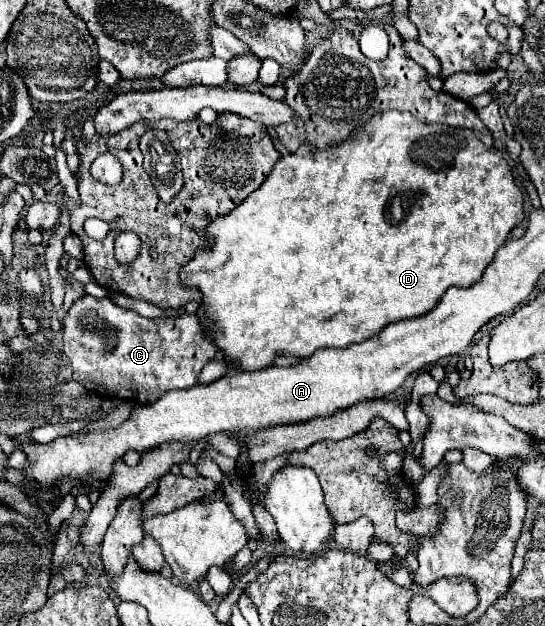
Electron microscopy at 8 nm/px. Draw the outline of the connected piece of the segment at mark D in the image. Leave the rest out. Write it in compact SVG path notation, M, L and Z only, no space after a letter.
M402 111L376 113L366 123L366 129L362 129L362 137L354 137L354 141L346 141L346 145L332 145L326 149L302 145L294 155L290 153L280 157L260 189L246 197L246 201L242 201L242 205L238 205L232 213L216 217L208 223L206 233L210 241L206 249L198 249L194 259L182 267L180 279L184 287L192 287L202 293L200 313L204 333L222 351L224 361L234 365L236 371L260 371L272 367L274 359L280 355L306 359L322 347L342 347L352 345L354 341L364 341L392 321L428 313L448 287L472 287L482 279L486 265L492 263L496 251L508 239L508 233L524 219L522 205L524 193L514 183L512 169L502 153L496 149L486 149L472 131L448 127L444 123L426 125Z

